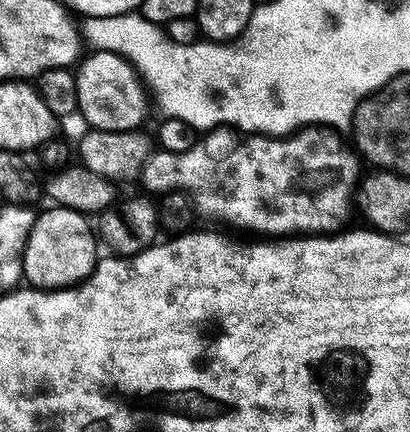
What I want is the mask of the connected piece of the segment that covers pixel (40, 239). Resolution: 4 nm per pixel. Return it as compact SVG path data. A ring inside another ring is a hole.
M51 207L37 216L24 248L23 280L33 289L71 289L87 281L96 267L98 237L87 216L73 209Z

